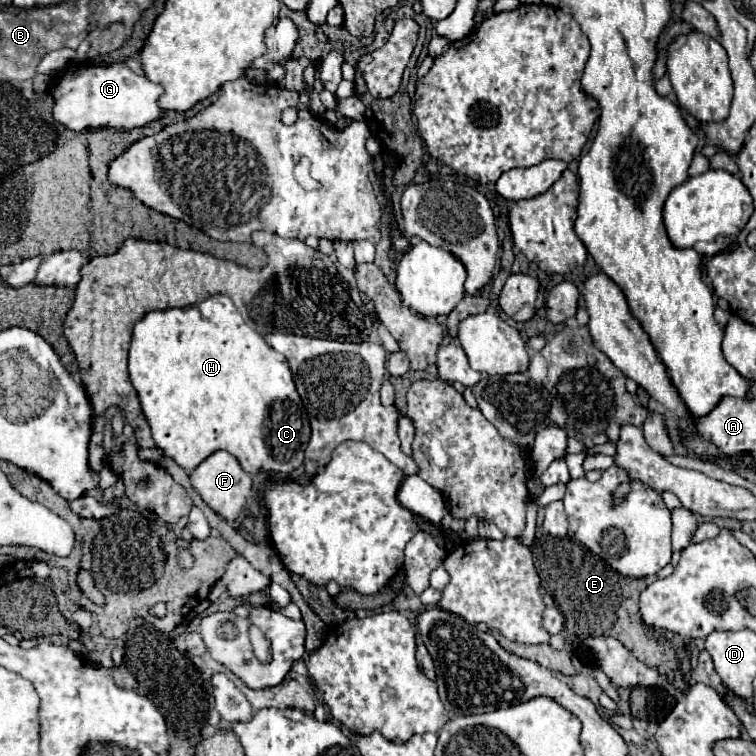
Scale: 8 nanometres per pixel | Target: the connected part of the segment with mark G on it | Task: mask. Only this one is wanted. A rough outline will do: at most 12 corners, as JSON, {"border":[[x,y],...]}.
{"border":[[124,63],[66,69],[50,89],[72,131],[160,117],[162,87]]}

